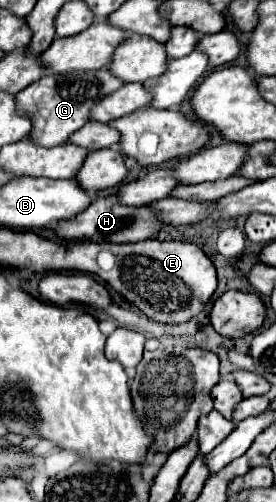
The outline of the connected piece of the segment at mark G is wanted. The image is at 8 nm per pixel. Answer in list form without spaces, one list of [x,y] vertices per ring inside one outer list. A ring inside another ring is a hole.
[[[99,68],[97,72],[71,72],[71,74],[45,74],[41,80],[33,82],[29,88],[17,94],[17,114],[29,116],[31,132],[27,138],[33,144],[41,146],[57,146],[67,142],[67,138],[79,130],[89,120],[89,110],[101,96],[115,92],[121,88],[121,80],[117,80],[107,68]]]

